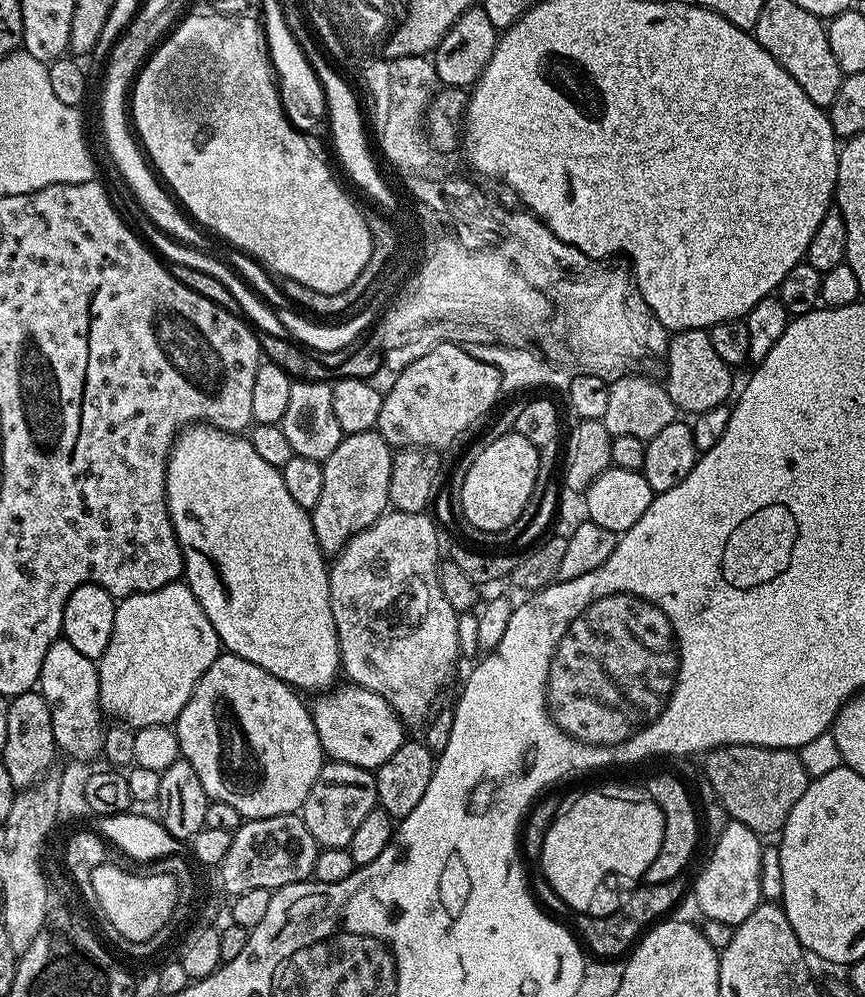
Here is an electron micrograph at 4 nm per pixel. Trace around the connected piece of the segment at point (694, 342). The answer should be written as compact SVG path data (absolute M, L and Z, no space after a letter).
M705 329L680 331L669 339L664 359L664 385L681 413L690 412L690 415L697 416L727 403L733 395L732 372L731 365L715 353L714 344Z

